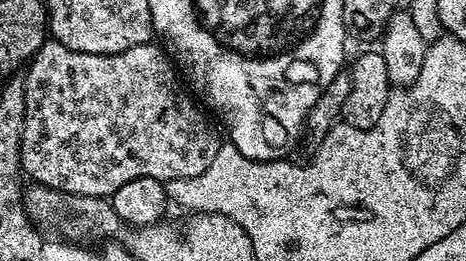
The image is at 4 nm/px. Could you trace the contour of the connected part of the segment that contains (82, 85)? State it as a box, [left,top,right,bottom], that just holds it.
[19,40,221,200]

